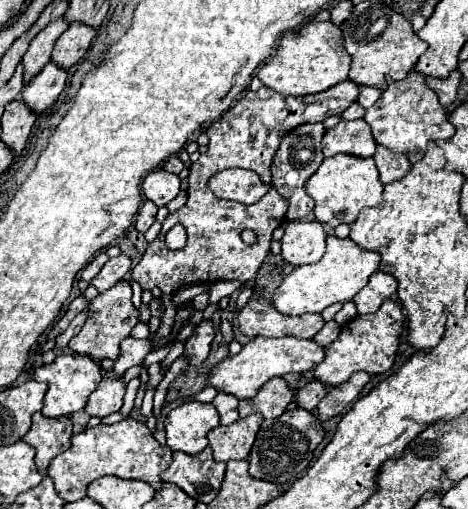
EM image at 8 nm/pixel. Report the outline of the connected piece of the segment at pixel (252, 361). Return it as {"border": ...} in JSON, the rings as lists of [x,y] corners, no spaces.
{"border":[[[255,337],[247,345],[243,345],[241,353],[225,359],[219,363],[209,377],[209,383],[219,391],[233,393],[239,399],[255,397],[257,391],[271,381],[273,377],[281,377],[287,373],[305,373],[311,371],[325,359],[325,347],[315,343],[313,339],[299,339],[299,337],[281,337],[281,339],[267,339]]]}

